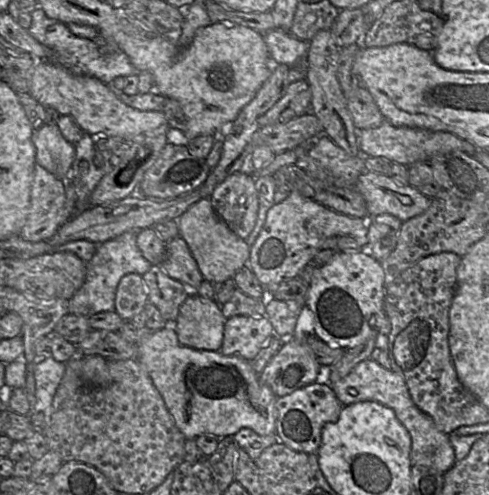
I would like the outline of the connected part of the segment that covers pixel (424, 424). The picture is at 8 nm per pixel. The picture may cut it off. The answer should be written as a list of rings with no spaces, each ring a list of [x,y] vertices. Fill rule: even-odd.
[[[369,358],[357,364],[347,376],[329,384],[343,405],[360,401],[375,401],[392,408],[396,417],[411,435],[412,466],[423,465],[445,474],[455,465],[455,452],[449,436],[440,431],[433,420],[416,406],[404,379],[393,370]]]

